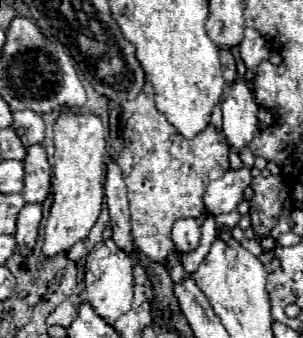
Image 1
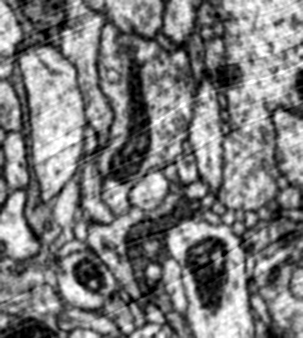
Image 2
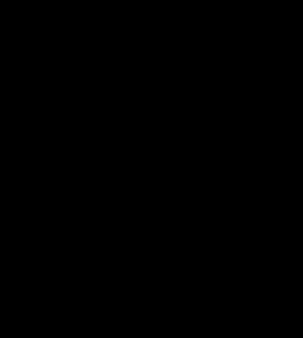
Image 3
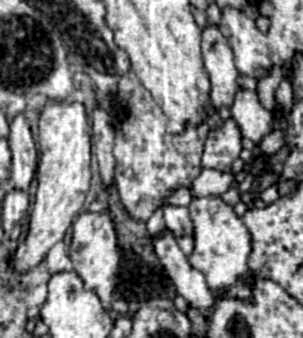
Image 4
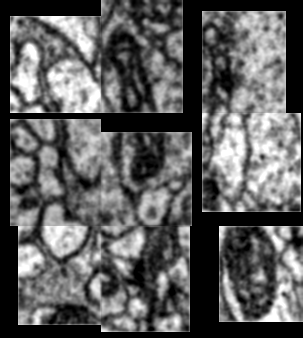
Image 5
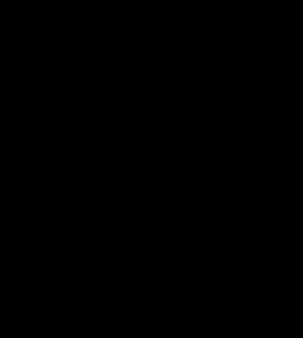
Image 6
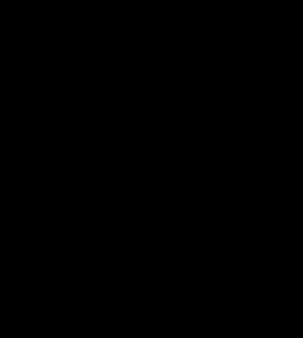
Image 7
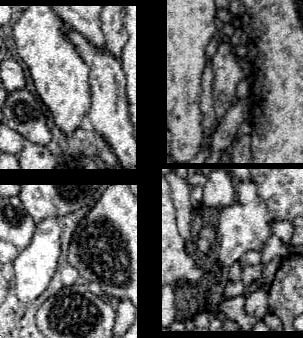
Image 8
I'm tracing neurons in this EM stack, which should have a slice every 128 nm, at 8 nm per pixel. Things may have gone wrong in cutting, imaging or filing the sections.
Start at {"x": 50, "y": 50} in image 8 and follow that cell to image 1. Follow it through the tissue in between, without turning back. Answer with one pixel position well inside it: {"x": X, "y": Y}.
{"x": 79, "y": 139}

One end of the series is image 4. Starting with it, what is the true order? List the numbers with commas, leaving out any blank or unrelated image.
4, 1, 2, 5, 8

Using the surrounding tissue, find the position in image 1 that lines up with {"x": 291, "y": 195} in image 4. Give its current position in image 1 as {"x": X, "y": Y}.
{"x": 302, "y": 230}

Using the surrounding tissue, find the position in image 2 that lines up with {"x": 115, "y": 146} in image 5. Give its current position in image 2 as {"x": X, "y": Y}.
{"x": 113, "y": 125}

